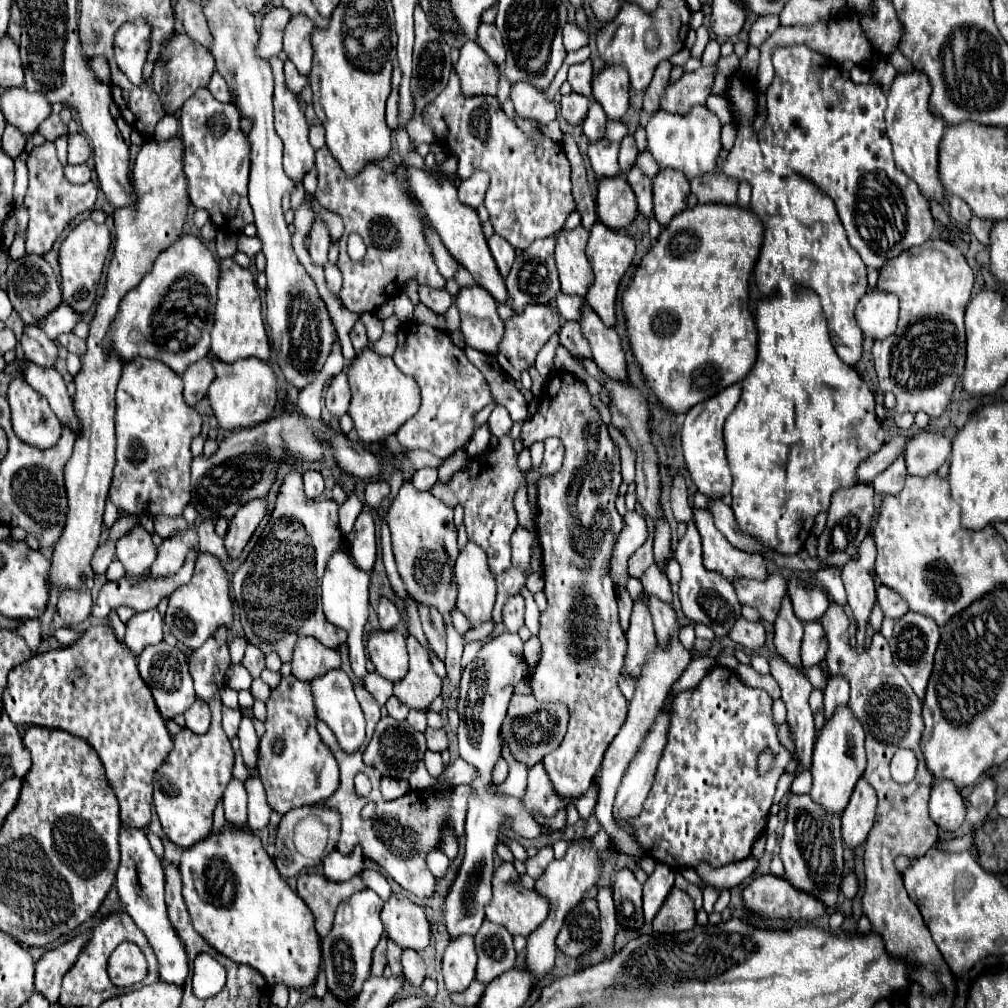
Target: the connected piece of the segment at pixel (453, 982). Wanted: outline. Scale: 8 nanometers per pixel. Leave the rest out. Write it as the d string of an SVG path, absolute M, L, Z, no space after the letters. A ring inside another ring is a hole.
M461 935L449 943L443 957L443 977L449 993L465 991L469 987L469 983L475 979L475 963L477 953L473 937Z

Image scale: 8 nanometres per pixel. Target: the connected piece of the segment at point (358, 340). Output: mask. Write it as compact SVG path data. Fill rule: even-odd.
M361 321L355 323L355 327L351 329L349 337L351 337L351 343L353 343L353 347L355 347L357 353L361 353L361 351L365 351L365 349L369 347L369 337L367 337L367 333L365 333L365 325L363 325Z

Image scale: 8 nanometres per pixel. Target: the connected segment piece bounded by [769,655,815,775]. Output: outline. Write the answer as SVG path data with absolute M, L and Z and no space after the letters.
M775 655L771 661L771 675L777 681L779 689L781 689L781 701L787 707L787 727L791 731L793 743L795 743L795 759L799 761L799 767L795 769L793 775L799 773L799 769L809 769L811 767L811 753L813 753L813 743L815 743L815 725L813 725L813 713L809 709L809 695L813 685L809 683L809 679L805 677L803 671L795 671L795 667L791 667L783 657Z

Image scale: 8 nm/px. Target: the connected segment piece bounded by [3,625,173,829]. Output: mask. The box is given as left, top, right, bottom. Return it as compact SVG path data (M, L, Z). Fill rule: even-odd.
M95 625L77 643L37 653L11 669L3 707L15 725L63 729L83 737L99 753L107 781L117 791L121 823L133 829L133 821L151 821L147 791L153 791L153 773L173 741L149 687L139 677L137 657L117 641L111 627Z

